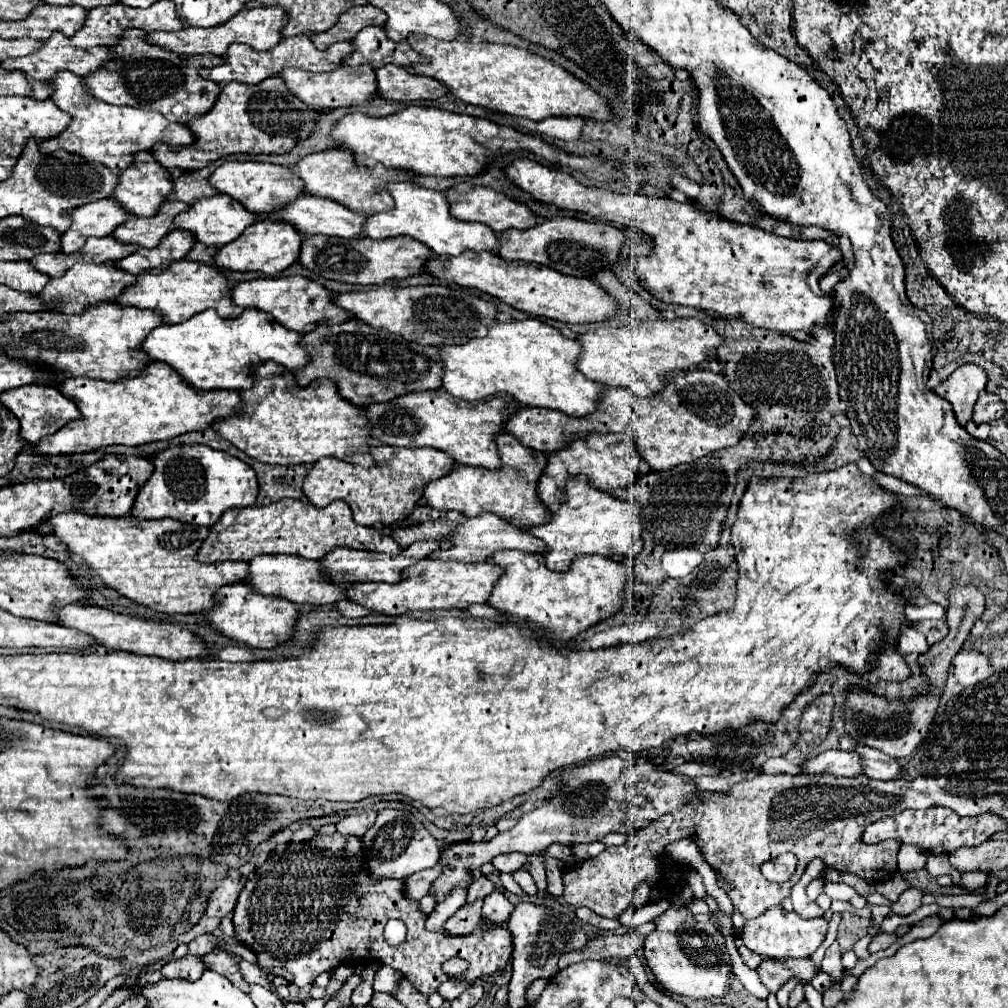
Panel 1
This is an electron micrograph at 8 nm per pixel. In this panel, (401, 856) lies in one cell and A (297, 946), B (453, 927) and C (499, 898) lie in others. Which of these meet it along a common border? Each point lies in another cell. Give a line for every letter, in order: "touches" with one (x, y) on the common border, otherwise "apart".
A: touches (368, 866)
B: apart
C: apart

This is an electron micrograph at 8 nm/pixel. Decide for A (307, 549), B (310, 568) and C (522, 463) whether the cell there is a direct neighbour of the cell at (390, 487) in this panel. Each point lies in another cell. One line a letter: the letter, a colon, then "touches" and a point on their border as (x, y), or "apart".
A: touches (339, 500)
B: apart
C: touches (437, 478)

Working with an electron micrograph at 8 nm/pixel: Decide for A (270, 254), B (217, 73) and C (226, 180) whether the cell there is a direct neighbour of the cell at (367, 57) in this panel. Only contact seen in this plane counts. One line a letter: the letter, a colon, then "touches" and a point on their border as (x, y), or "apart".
A: apart
B: touches (350, 54)
C: apart

